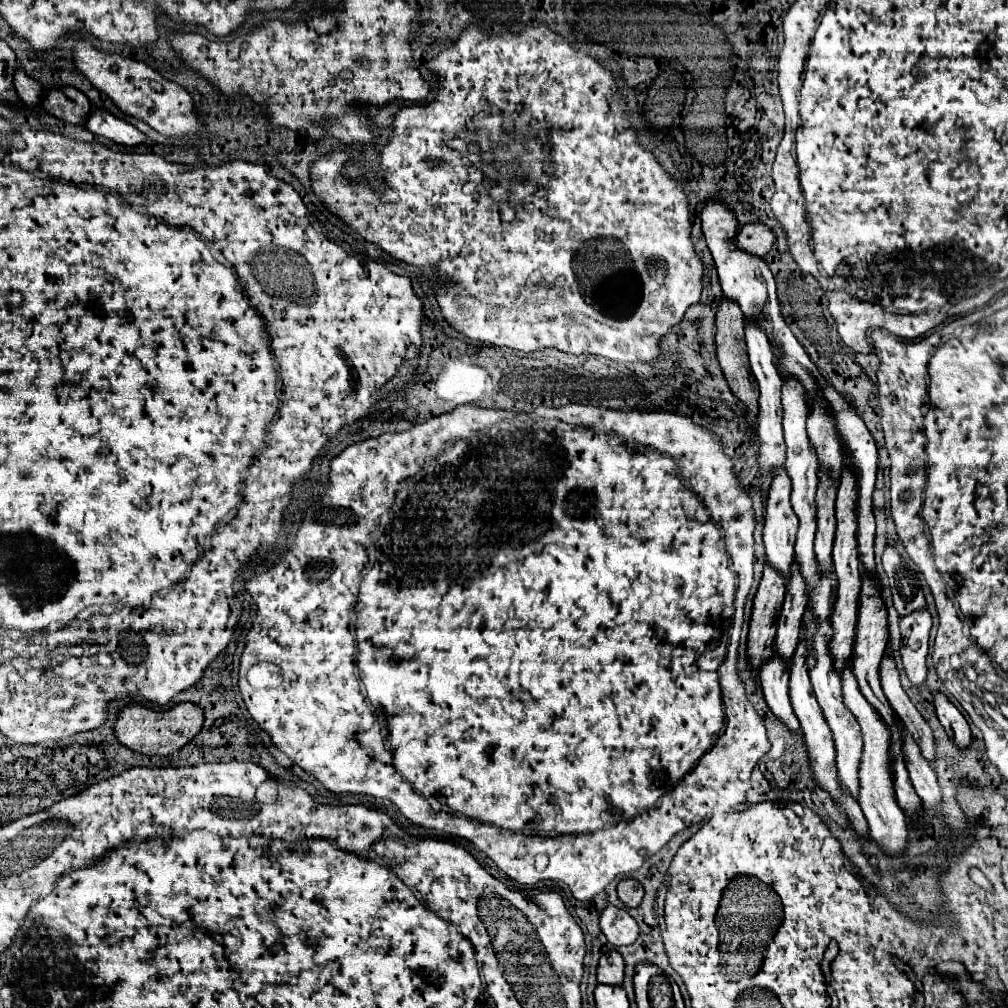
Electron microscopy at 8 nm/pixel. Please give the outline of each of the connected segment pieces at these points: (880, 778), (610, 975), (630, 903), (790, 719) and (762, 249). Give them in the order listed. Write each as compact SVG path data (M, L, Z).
M846 666L844 672L840 674L842 678L842 696L844 696L844 704L848 706L848 710L856 716L860 728L862 728L862 736L864 736L864 754L862 754L862 766L860 766L860 808L870 824L870 838L876 844L882 844L882 850L886 850L886 856L902 856L902 852L906 852L908 844L908 824L906 824L906 816L904 812L898 808L896 800L894 800L894 788L892 788L892 772L890 772L890 732L886 730L886 724L882 722L882 718L878 718L878 712L866 702L866 698L860 694L856 678L852 674L852 668Z
M610 950L602 954L598 964L598 982L608 986L622 986L624 982L624 958L620 952Z
M624 878L618 884L618 898L626 908L638 908L642 898L644 898L644 888L638 880L634 878Z
M774 656L770 662L766 662L760 668L760 686L764 690L764 698L768 708L774 712L774 716L792 732L802 736L802 726L798 724L798 718L794 716L794 708L790 704L788 694L788 670L786 664Z
M744 224L738 228L734 244L752 256L764 256L774 244L774 232L764 224Z

